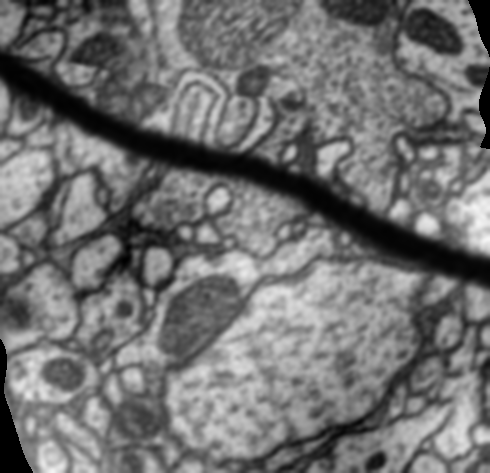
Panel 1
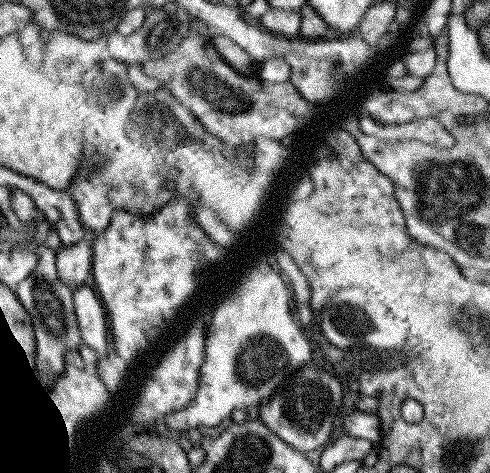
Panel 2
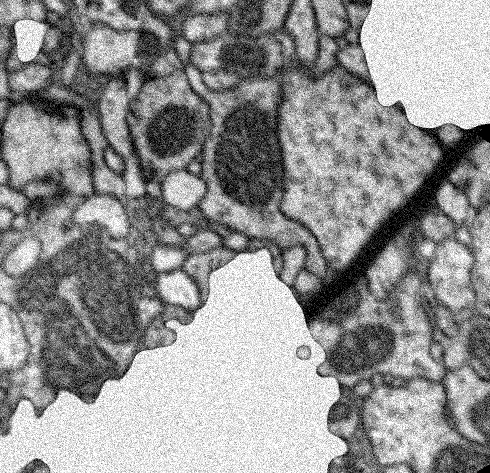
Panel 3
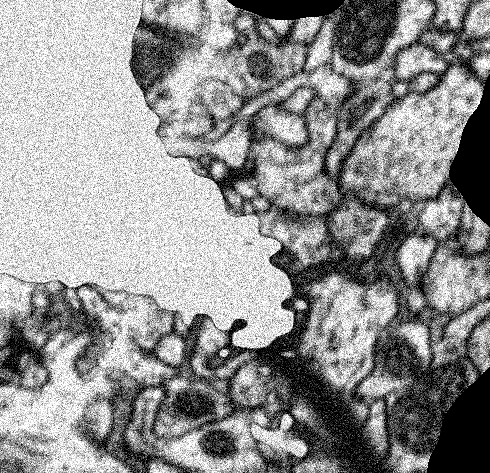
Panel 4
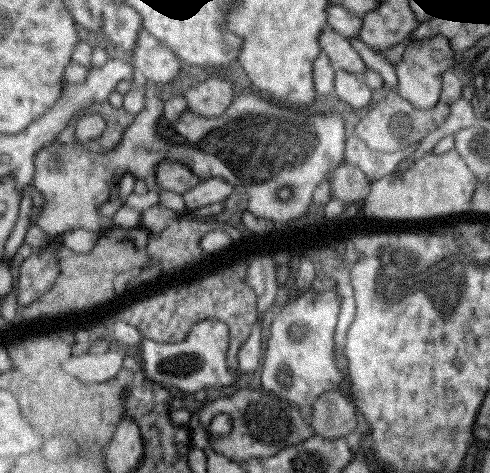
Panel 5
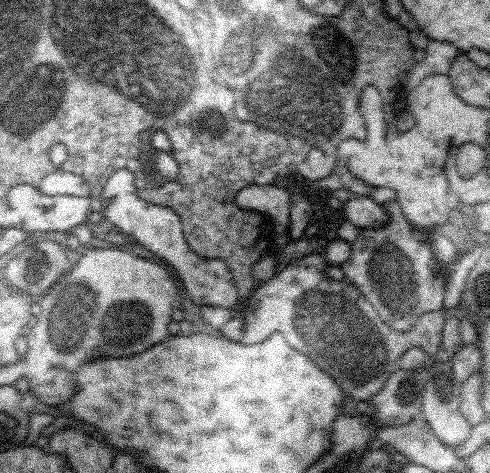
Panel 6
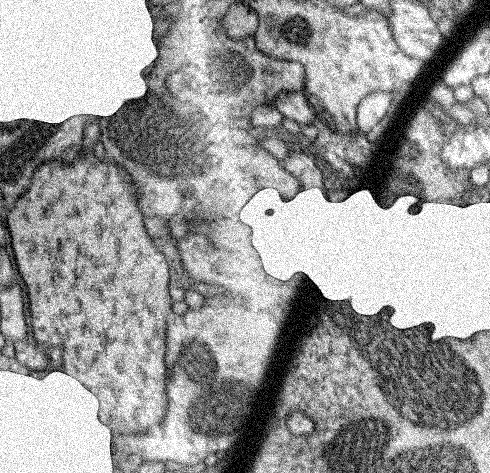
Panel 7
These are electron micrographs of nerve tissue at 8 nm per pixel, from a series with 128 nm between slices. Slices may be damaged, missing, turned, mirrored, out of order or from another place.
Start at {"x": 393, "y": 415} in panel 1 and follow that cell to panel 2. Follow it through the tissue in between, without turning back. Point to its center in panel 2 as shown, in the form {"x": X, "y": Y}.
{"x": 13, "y": 268}

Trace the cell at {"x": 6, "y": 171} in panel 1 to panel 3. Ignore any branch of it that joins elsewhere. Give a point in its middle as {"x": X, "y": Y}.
{"x": 38, "y": 137}

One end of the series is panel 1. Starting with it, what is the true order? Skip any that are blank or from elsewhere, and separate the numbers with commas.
1, 3, 6, 7, 2, 5, 4

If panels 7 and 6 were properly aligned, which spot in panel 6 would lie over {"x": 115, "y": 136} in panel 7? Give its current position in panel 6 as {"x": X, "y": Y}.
{"x": 343, "y": 382}

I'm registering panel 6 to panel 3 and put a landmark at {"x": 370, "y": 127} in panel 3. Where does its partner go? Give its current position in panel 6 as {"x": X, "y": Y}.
{"x": 292, "y": 443}

